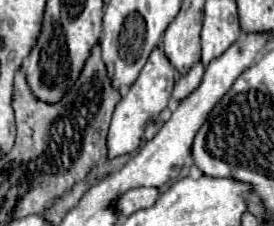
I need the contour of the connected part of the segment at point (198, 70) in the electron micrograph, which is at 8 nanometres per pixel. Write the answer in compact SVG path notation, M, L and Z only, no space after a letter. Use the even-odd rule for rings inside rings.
M198 60L186 74L180 74L180 76L176 78L176 86L174 86L174 92L172 92L174 100L182 100L182 98L186 98L192 90L196 90L198 84L200 84L200 80L202 80L202 74L204 74L204 66L202 66L200 60Z

